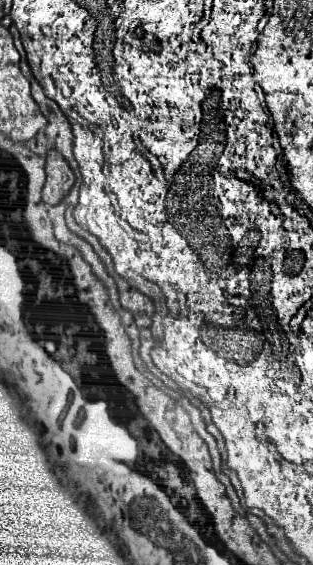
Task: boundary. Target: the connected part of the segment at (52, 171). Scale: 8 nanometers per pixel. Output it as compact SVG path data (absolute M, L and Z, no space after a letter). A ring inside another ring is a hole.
M51 150L47 154L47 182L43 186L43 202L45 204L59 204L71 190L75 176L69 168L69 164L65 162L65 158L61 158L61 154L57 154L55 150Z

